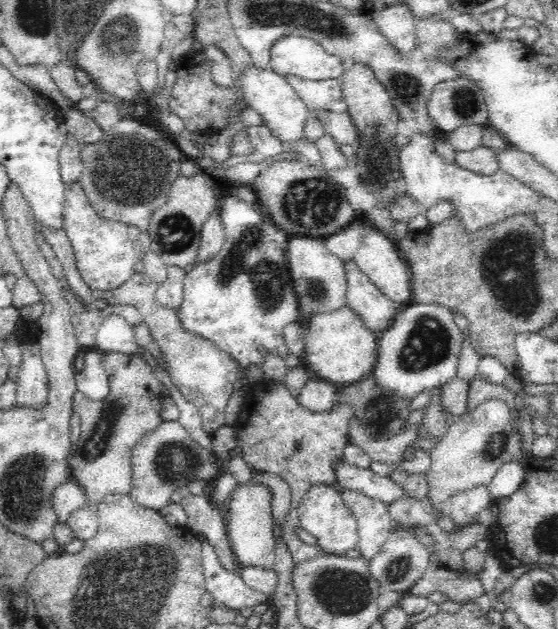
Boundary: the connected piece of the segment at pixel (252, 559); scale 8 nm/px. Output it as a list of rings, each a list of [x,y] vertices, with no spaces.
[[[252,480],[238,486],[228,502],[226,518],[228,518],[228,538],[232,544],[232,552],[240,568],[264,568],[274,570],[276,564],[276,540],[272,536],[272,512],[270,512],[270,490],[268,486],[256,486]]]

